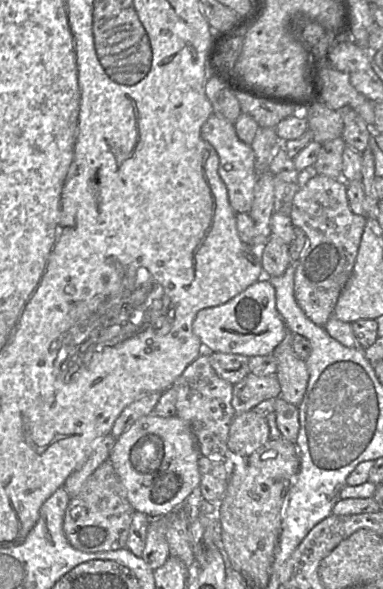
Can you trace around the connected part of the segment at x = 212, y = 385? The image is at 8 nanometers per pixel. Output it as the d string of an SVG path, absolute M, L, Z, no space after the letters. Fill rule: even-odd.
M207 354L199 355L175 380L171 388L177 394L176 416L186 421L196 438L199 452L211 460L231 459L227 446L229 428L236 416L232 406L233 384L217 375Z

